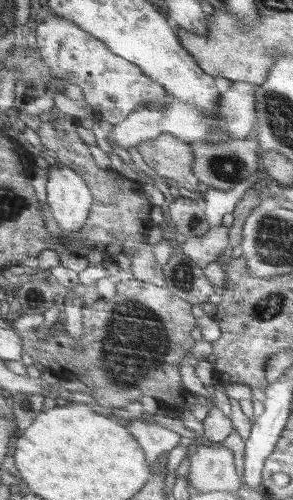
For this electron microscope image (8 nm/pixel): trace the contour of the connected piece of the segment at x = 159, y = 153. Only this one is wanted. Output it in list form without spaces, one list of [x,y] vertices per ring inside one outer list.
[[[166,133],[137,146],[146,164],[160,176],[171,178],[190,191],[198,191],[201,180],[195,176],[196,154],[188,142]]]

